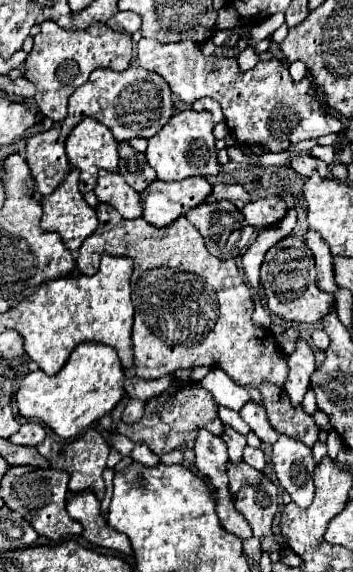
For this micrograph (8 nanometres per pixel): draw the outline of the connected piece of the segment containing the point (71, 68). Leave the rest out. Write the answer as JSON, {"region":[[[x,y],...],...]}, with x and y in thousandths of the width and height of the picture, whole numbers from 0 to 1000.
{"region":[[[150,35],[110,42],[110,59],[93,66],[93,87],[71,105],[71,136],[105,154],[99,178],[110,192],[144,210],[167,213],[190,203],[190,171],[212,154],[246,143],[269,119],[314,119],[326,126],[354,122],[377,101],[371,59],[314,52],[292,38],[258,38],[246,52],[195,52],[161,45]]]}

